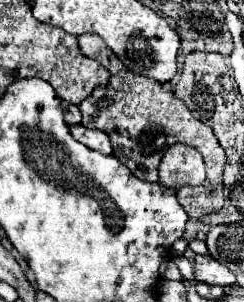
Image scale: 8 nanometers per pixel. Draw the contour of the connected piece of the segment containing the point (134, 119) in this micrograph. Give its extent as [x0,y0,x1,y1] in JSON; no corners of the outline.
[79,34,225,220]

